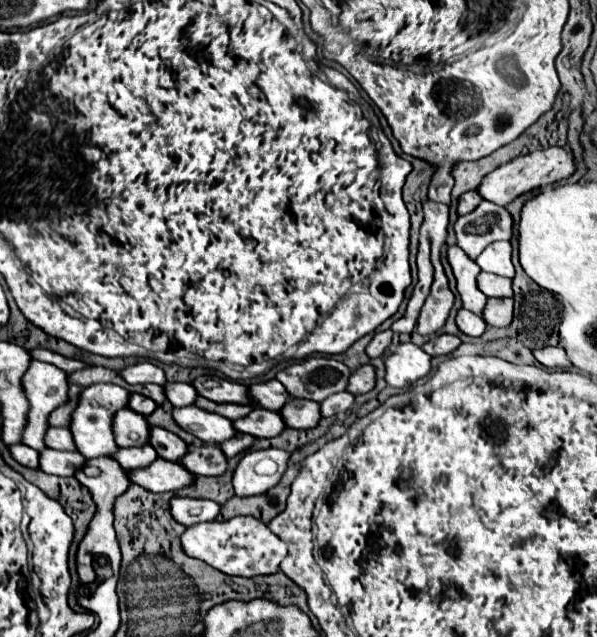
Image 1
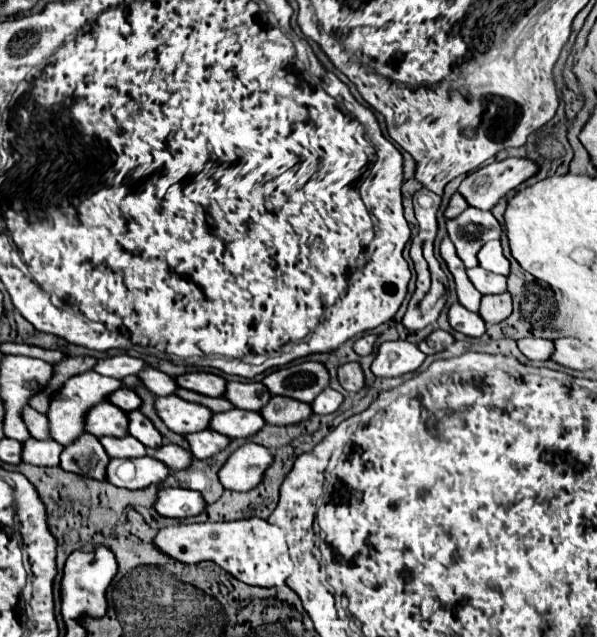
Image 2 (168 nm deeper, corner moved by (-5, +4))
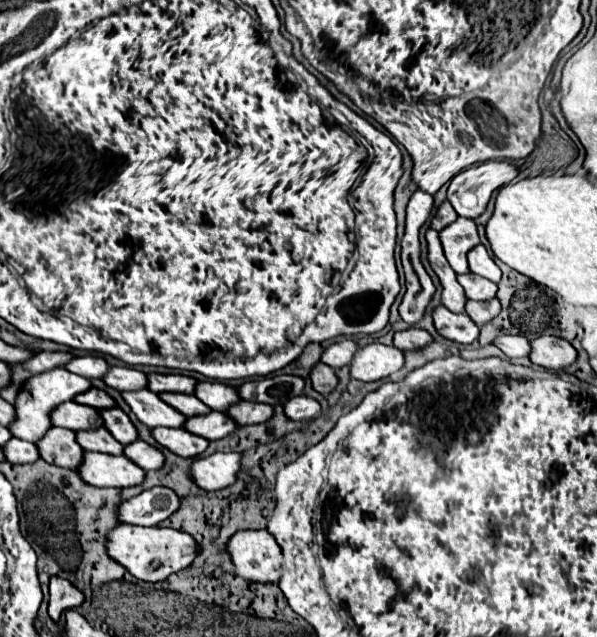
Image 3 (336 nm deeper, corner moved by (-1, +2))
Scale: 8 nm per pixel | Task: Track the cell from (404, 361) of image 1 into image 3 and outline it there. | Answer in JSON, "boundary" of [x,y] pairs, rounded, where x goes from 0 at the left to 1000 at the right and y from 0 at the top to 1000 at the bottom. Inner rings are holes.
{"boundary":[[[616,540],[603,546],[586,568],[586,587],[596,597],[623,600],[640,597],[660,584],[667,584],[677,575],[677,553],[663,543],[647,540]]]}

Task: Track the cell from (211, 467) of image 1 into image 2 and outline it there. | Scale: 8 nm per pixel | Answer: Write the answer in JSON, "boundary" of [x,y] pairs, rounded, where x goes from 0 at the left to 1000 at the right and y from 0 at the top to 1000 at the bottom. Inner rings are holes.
{"boundary":[[[271,697],[271,703],[258,703],[255,710],[251,710],[261,722],[268,722],[271,728],[278,728],[281,735],[288,735],[288,738],[305,738],[305,735],[312,735],[315,728],[318,728],[318,719],[322,719],[322,713],[318,710],[312,710],[312,706],[305,706],[302,700],[295,700],[295,697]]]}

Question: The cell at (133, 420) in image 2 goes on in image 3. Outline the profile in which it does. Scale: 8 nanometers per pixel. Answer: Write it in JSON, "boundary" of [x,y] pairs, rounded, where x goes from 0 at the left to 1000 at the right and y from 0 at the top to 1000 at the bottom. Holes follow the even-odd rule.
{"boundary":[[[201,641],[171,644],[168,650],[178,662],[178,675],[184,675],[184,681],[191,681],[191,688],[198,694],[214,700],[218,694],[231,691],[231,675],[228,675],[228,669],[221,666],[221,659],[214,656],[214,650],[208,644],[201,644]]]}

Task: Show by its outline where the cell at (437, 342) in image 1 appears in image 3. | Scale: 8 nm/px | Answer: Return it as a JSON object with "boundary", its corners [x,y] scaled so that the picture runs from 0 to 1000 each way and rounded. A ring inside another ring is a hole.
{"boundary":[[[683,515],[677,521],[660,524],[660,543],[670,549],[707,549],[717,540],[724,540],[724,527],[707,515]]]}

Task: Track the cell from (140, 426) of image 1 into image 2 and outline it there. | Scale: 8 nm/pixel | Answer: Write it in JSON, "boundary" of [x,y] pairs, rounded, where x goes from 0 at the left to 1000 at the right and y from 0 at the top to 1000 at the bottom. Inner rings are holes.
{"boundary":[[[184,631],[161,634],[157,641],[151,641],[151,647],[144,647],[144,678],[164,688],[168,684],[211,684],[214,681],[211,669],[214,669],[211,647],[204,647]]]}

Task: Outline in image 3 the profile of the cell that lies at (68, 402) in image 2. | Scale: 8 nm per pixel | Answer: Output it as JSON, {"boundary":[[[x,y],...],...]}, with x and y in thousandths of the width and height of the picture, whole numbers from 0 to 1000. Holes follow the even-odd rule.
{"boundary":[[[90,578],[77,587],[57,590],[50,600],[44,600],[40,612],[30,619],[30,631],[23,634],[23,641],[30,644],[30,662],[23,662],[23,669],[17,669],[17,678],[34,691],[64,694],[87,672],[87,659],[84,659],[87,644],[94,644],[97,634],[104,634],[111,628],[124,628],[131,622],[131,615],[144,615],[151,609],[154,609],[154,603],[147,593],[121,587],[111,578]]]}

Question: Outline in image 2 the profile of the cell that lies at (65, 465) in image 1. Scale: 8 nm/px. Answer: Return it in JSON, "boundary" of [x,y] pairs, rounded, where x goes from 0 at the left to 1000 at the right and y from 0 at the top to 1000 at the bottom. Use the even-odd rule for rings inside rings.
{"boundary":[[[44,691],[37,697],[37,725],[57,732],[97,732],[104,697],[90,691]]]}

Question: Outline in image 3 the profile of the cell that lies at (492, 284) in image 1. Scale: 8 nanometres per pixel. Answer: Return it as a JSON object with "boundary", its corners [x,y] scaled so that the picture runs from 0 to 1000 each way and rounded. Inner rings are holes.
{"boundary":[[[771,430],[767,433],[767,443],[774,446],[784,471],[824,471],[831,468],[831,458],[834,458],[834,449],[801,430]]]}

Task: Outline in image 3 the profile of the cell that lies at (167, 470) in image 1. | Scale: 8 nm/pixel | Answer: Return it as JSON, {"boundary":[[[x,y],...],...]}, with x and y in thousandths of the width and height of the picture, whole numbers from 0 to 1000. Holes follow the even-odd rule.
{"boundary":[[[144,710],[144,725],[131,738],[141,757],[164,766],[218,766],[241,757],[245,741],[211,716]]]}

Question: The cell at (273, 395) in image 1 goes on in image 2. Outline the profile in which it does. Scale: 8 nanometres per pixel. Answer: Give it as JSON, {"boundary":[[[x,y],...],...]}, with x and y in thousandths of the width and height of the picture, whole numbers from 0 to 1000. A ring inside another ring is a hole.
{"boundary":[[[379,600],[379,612],[375,612],[375,625],[385,628],[392,634],[392,641],[402,644],[436,644],[439,637],[449,634],[449,628],[456,625],[452,615],[446,612],[446,606],[439,600]]]}

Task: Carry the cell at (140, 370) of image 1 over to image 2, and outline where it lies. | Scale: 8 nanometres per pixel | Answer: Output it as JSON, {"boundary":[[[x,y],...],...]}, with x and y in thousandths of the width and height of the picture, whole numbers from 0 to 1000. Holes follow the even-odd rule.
{"boundary":[[[198,556],[198,559],[188,559],[188,562],[164,565],[164,571],[157,575],[157,584],[171,587],[171,590],[184,590],[184,593],[204,597],[214,587],[231,587],[238,578],[245,578],[245,571],[235,562]]]}

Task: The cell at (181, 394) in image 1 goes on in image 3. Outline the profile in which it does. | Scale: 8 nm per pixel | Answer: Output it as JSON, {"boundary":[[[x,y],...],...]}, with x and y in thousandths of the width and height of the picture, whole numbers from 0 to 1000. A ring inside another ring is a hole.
{"boundary":[[[188,575],[184,587],[178,587],[178,593],[171,593],[181,606],[211,615],[211,612],[238,612],[248,609],[248,593],[241,584],[224,581],[224,578],[201,578],[201,575]]]}

